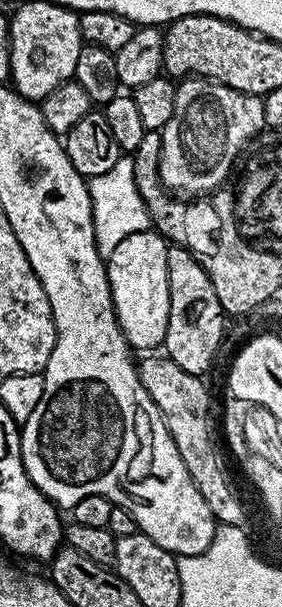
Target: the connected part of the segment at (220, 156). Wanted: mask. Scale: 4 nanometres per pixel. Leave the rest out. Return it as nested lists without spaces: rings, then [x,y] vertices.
[[[181,79],[176,84],[174,114],[170,122],[166,122],[160,138],[160,177],[164,187],[176,194],[211,194],[217,191],[233,175],[241,159],[240,151],[265,128],[261,97],[230,90],[230,86],[212,80]]]

